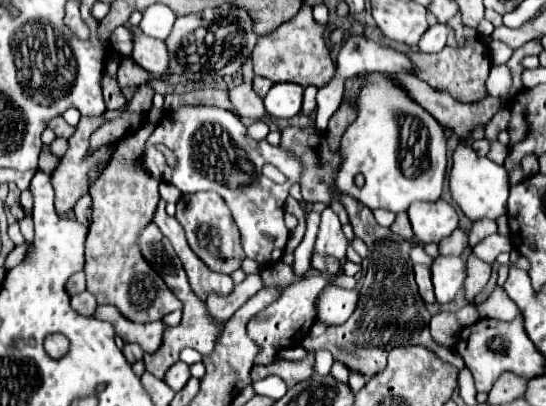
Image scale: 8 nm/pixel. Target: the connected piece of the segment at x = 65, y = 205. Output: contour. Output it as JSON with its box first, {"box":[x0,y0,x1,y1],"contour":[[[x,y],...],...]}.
{"box":[52,117,118,215],"contour":[[[82,117],[80,123],[78,123],[78,127],[76,127],[76,133],[68,139],[68,151],[64,153],[64,157],[60,159],[58,167],[56,167],[54,173],[52,173],[52,187],[54,187],[54,191],[56,191],[56,201],[54,201],[54,205],[56,205],[58,215],[68,215],[68,213],[72,211],[74,203],[76,203],[82,195],[88,193],[88,179],[90,179],[88,173],[90,173],[90,169],[96,167],[96,165],[106,165],[106,163],[114,157],[114,151],[116,151],[118,143],[106,143],[106,145],[98,147],[96,151],[88,151],[88,147],[90,147],[90,135],[92,135],[98,127],[102,127],[106,121],[108,121],[108,119],[104,119],[104,117]]]}

